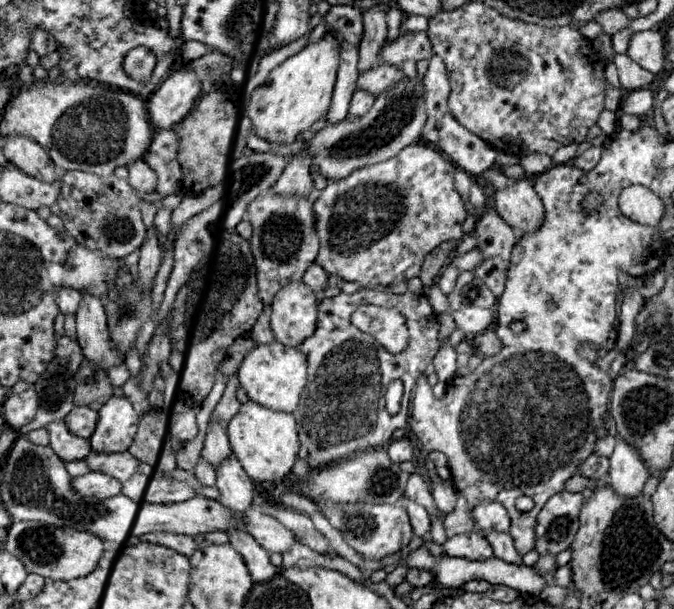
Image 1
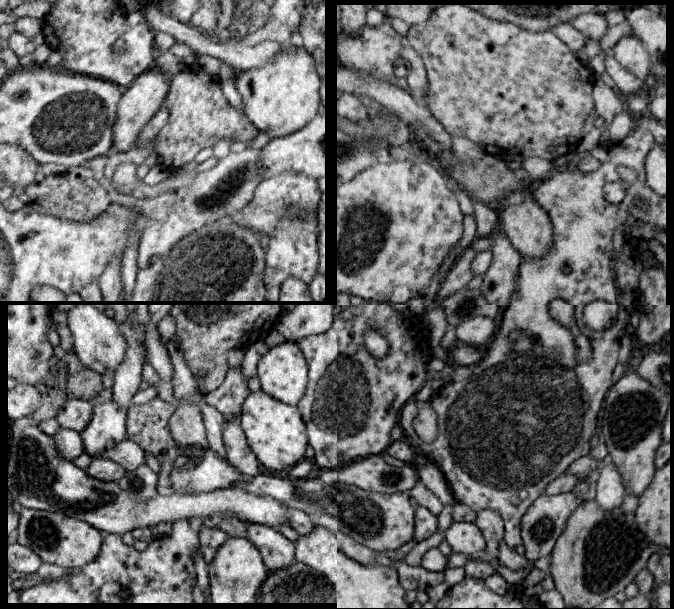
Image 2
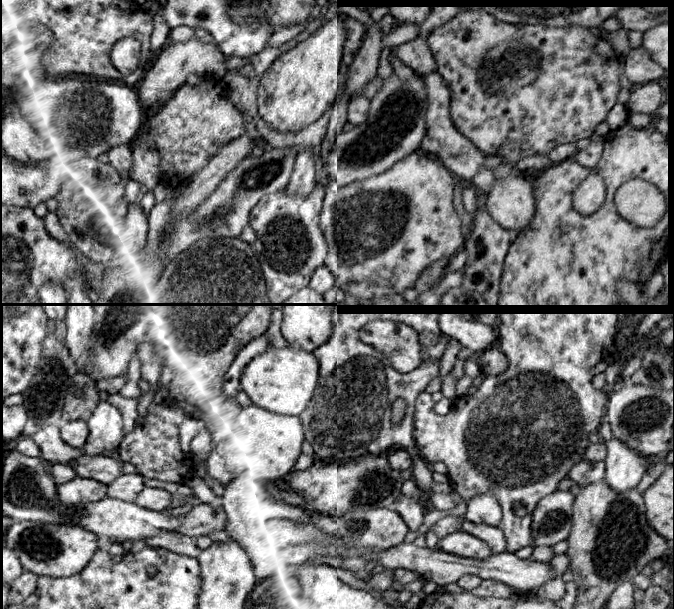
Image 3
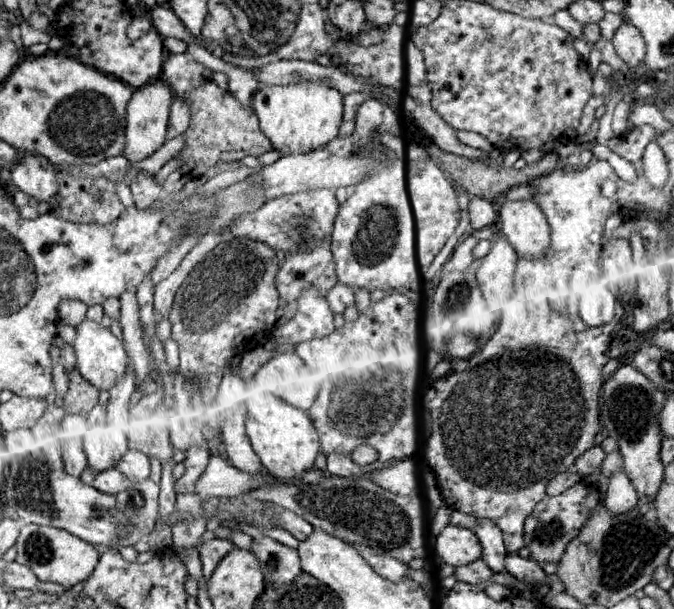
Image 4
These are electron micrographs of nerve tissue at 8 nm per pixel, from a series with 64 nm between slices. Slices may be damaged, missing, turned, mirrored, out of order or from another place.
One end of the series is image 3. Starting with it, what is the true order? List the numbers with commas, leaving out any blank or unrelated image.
3, 1, 2, 4

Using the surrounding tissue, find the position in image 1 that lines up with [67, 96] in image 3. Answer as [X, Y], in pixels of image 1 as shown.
[80, 109]

